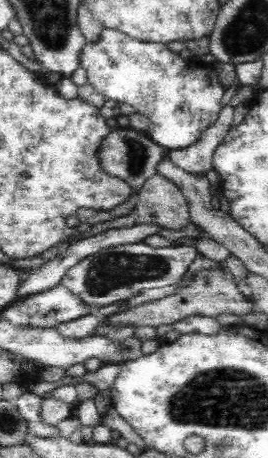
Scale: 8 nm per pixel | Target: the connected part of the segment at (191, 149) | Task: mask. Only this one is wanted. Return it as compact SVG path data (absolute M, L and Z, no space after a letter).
M230 104L223 106L217 119L201 133L200 138L183 149L168 150L170 160L189 173L207 173L212 169L212 159L217 146L230 130L233 121L233 109Z

